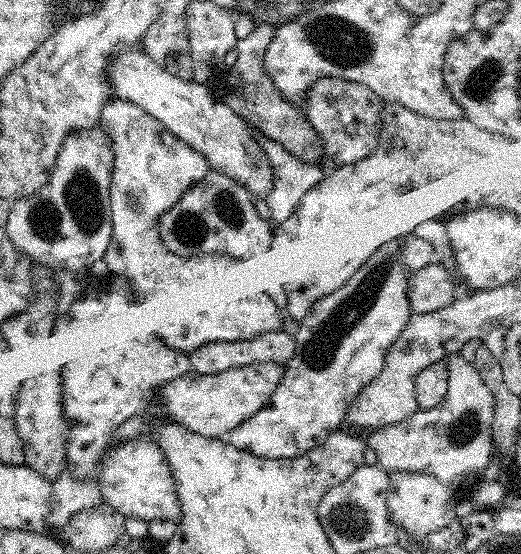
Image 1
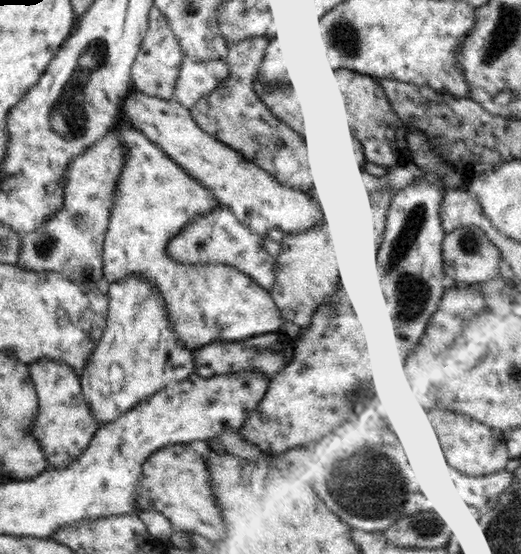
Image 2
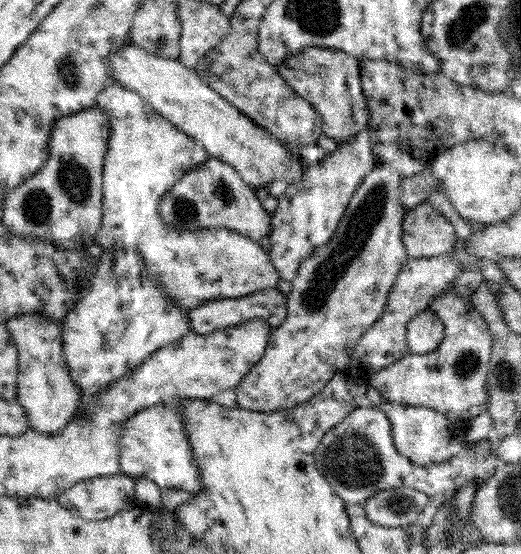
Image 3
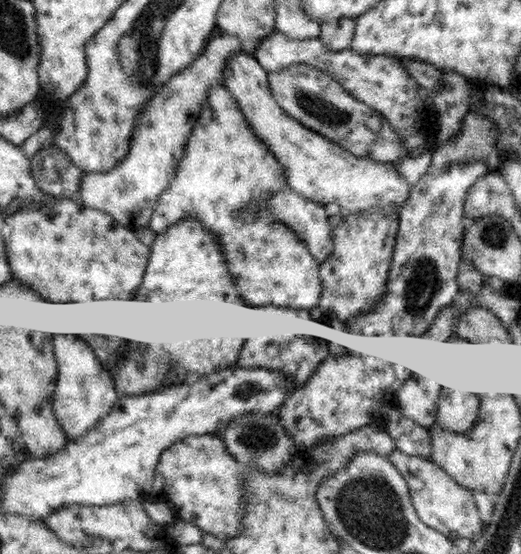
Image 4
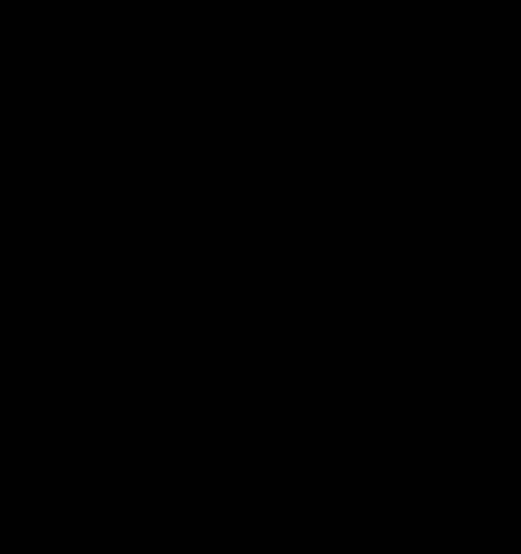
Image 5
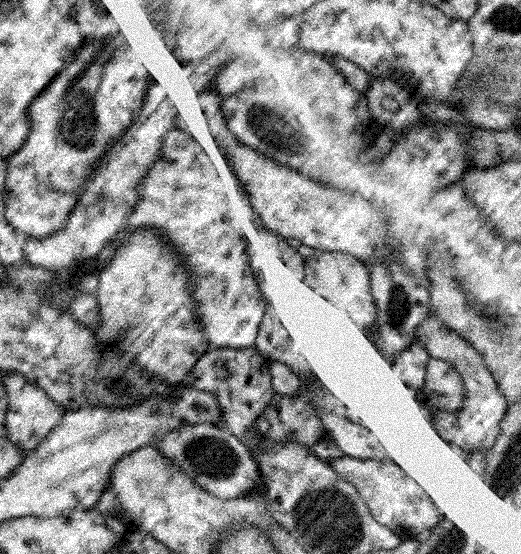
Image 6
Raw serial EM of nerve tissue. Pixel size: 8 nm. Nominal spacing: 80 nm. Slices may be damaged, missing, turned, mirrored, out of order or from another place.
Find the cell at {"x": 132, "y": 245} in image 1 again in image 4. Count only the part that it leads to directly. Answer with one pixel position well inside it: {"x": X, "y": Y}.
{"x": 225, "y": 170}

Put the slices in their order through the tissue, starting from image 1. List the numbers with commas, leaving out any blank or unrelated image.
1, 3, 2, 4, 6

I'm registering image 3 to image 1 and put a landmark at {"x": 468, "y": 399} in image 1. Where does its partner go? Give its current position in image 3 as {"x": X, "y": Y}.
{"x": 468, "y": 340}

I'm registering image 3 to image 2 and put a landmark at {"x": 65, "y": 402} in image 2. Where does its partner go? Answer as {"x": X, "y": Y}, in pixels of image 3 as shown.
{"x": 47, "y": 363}

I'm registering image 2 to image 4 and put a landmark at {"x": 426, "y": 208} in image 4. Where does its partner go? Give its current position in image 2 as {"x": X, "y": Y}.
{"x": 405, "y": 222}

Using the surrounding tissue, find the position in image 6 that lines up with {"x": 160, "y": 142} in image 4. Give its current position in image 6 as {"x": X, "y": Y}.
{"x": 103, "y": 190}

